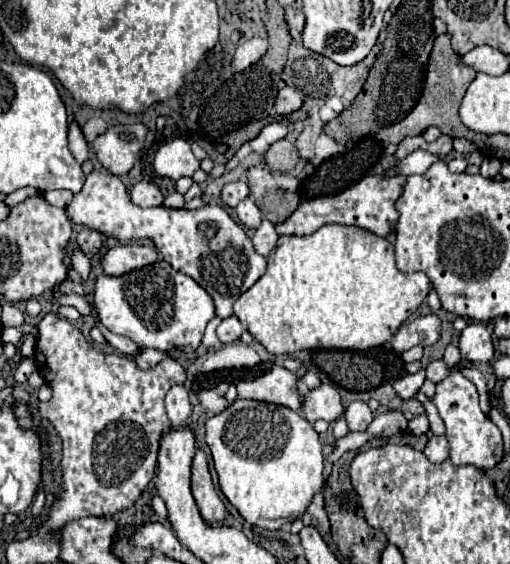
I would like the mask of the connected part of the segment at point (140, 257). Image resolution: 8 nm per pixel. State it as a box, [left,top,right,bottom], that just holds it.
[101,243,157,277]

